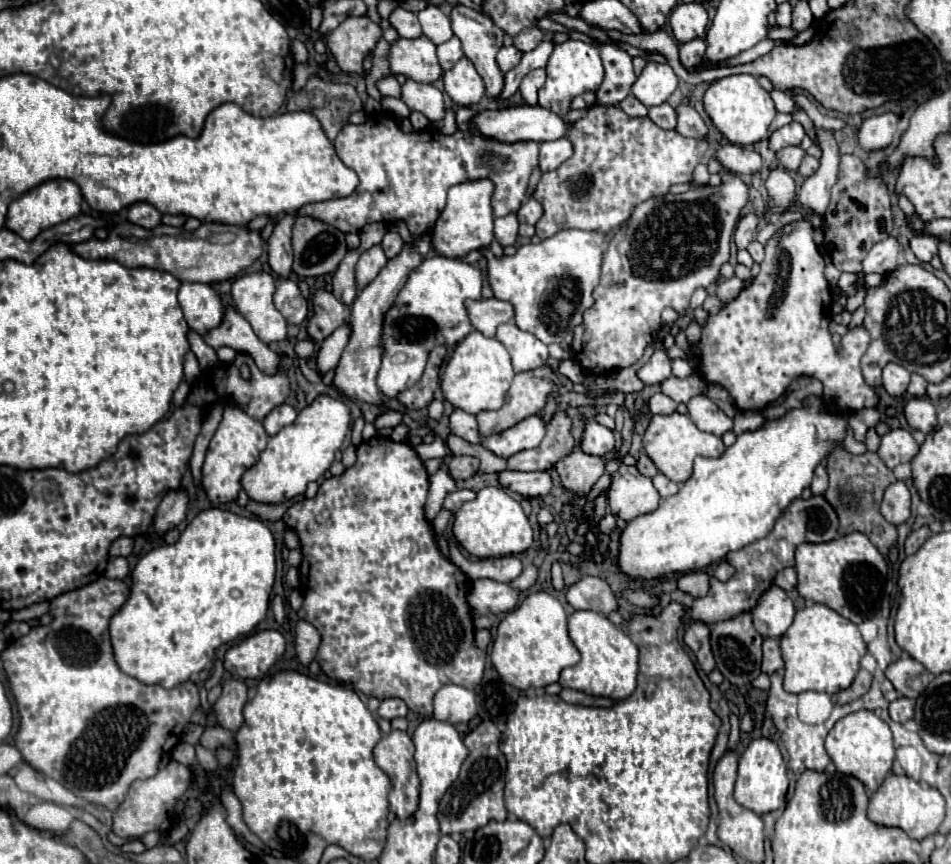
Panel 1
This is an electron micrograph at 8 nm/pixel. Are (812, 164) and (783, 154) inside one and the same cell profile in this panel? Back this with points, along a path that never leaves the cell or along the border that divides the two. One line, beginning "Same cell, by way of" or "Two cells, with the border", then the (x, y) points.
Two cells, with the border (796, 174), (798, 172), (798, 169), (800, 168), (801, 162), (807, 155)

